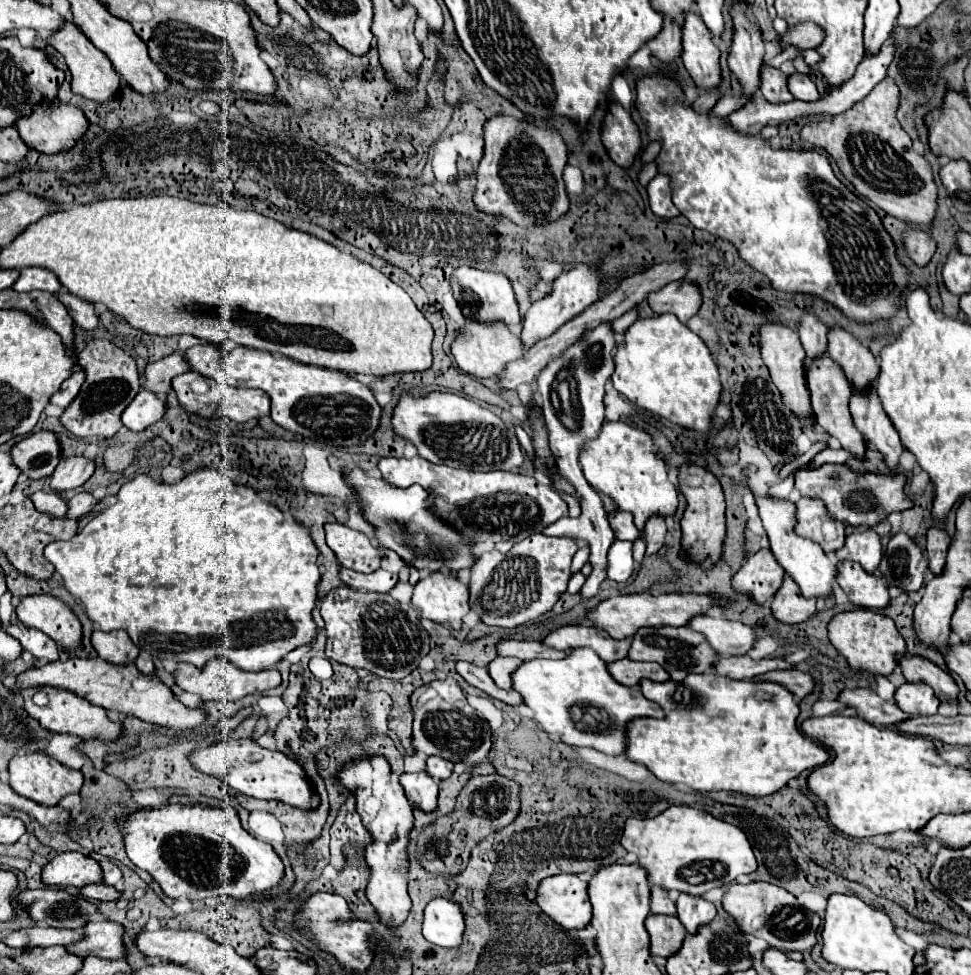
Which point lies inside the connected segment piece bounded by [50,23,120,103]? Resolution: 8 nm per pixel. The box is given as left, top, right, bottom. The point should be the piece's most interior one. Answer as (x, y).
(93, 78)

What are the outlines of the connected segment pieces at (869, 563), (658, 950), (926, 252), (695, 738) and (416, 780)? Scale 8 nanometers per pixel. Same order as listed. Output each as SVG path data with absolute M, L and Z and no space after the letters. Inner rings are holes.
M856 529L846 537L846 545L836 551L836 561L854 561L860 563L866 573L874 573L882 561L880 537L874 529Z
M648 915L646 931L650 935L650 953L654 957L674 955L686 937L686 929L674 915Z
M908 231L906 233L906 247L916 265L926 265L934 255L934 239L924 231Z
M714 673L690 675L684 681L640 681L640 689L648 699L658 703L664 711L664 719L642 717L626 725L626 757L642 763L658 779L666 783L686 783L694 791L734 791L746 795L770 795L782 789L790 779L798 777L806 769L814 769L828 759L828 751L816 741L804 737L796 727L800 713L792 699L792 693L776 683L734 681Z
M402 773L400 785L410 801L410 805L422 809L424 813L432 813L438 807L438 785L430 775L422 773Z

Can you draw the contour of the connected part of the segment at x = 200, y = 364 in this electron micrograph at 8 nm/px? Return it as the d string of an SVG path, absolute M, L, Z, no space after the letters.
M212 343L194 345L182 351L182 355L188 361L190 369L196 373L202 373L202 377L212 377L218 371L220 359L222 359L222 351Z

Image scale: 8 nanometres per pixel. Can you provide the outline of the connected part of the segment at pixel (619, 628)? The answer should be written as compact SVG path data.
M632 593L632 595L618 595L604 599L598 607L590 609L586 619L610 633L614 639L626 639L632 637L640 627L664 627L664 625L674 625L682 627L686 625L694 615L704 615L714 603L714 597L708 595L696 595L696 593L664 593L664 595L652 595L652 593Z

